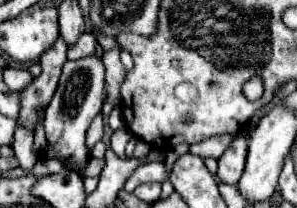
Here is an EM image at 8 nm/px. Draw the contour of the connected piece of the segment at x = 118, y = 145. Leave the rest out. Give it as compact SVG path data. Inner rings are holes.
M114 130L114 134L112 134L112 150L120 156L120 158L124 158L124 148L126 148L126 144L128 144L128 140L130 140L130 134L126 132L126 130Z

